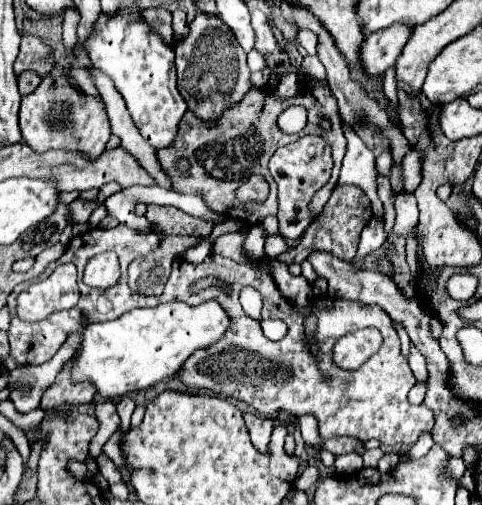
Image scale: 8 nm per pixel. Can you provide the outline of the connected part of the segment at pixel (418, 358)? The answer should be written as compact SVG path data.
M411 350L411 356L409 356L409 366L411 366L413 374L415 374L417 384L427 382L427 364L425 364L423 356L421 356L417 350Z

